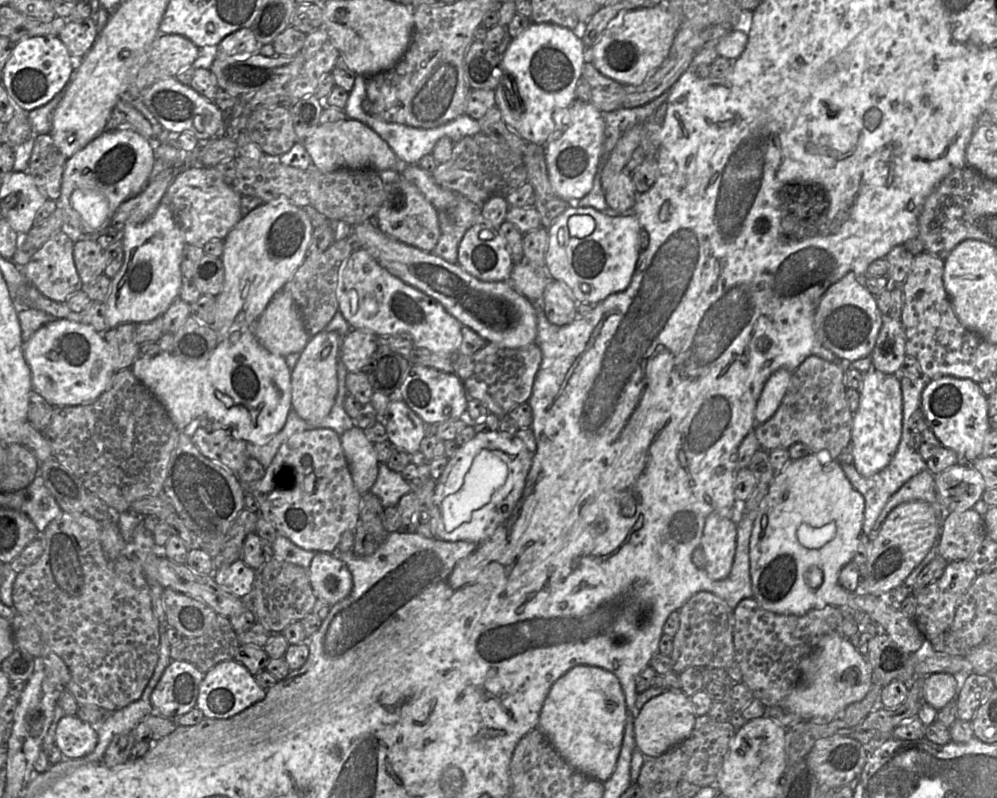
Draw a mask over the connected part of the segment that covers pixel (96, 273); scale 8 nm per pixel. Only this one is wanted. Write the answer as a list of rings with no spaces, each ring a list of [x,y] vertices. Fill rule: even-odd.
[[[81,240],[74,243],[73,257],[77,273],[84,286],[103,274],[104,249],[95,241]]]

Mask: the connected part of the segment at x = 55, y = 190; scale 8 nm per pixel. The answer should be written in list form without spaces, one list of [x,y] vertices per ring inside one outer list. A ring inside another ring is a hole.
[[[50,133],[34,135],[34,138],[34,146],[26,172],[33,177],[47,199],[58,200],[61,195],[62,177],[67,159],[55,145]]]

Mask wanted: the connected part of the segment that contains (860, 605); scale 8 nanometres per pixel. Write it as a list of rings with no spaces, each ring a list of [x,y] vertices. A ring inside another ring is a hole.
[[[822,450],[819,453],[810,453],[807,456],[796,460],[790,460],[786,467],[781,471],[777,472],[772,483],[769,486],[769,491],[767,495],[763,498],[759,510],[756,514],[754,525],[752,528],[752,533],[750,537],[749,544],[749,560],[750,560],[750,578],[752,584],[752,592],[753,598],[757,601],[761,608],[764,610],[770,611],[775,614],[783,614],[783,615],[797,615],[801,616],[806,614],[808,611],[813,609],[821,609],[825,606],[831,605],[835,607],[849,606],[853,609],[859,609],[864,611],[866,614],[870,616],[870,618],[875,621],[881,629],[887,634],[894,643],[896,643],[900,648],[902,648],[907,653],[915,653],[917,651],[923,651],[926,649],[925,640],[914,623],[913,619],[905,616],[898,606],[890,605],[885,596],[877,596],[873,594],[867,593],[853,593],[846,591],[838,581],[839,573],[841,569],[849,562],[853,560],[853,556],[855,554],[858,538],[862,533],[863,520],[864,520],[864,510],[865,510],[865,499],[863,495],[858,492],[850,483],[848,478],[845,476],[842,470],[842,464],[835,459],[832,459],[826,450]],[[811,567],[817,567],[821,571],[821,584],[813,588],[808,585],[806,581],[806,572]]]

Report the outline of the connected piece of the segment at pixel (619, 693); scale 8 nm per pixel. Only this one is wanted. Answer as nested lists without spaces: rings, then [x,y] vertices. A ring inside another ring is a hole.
[[[578,665],[551,686],[537,729],[575,770],[605,782],[615,769],[627,716],[625,697],[617,677],[600,667]]]

